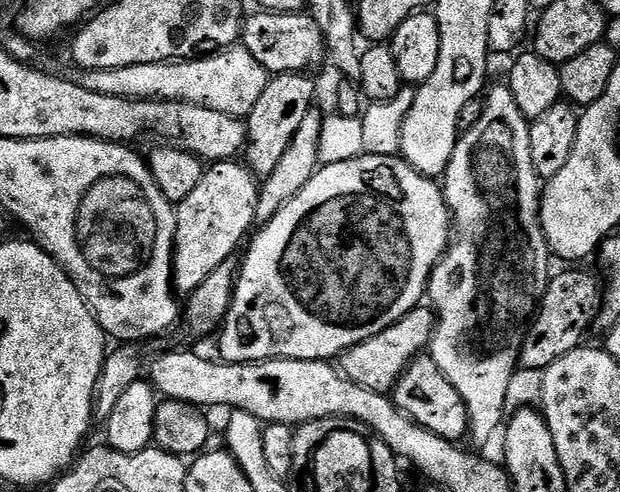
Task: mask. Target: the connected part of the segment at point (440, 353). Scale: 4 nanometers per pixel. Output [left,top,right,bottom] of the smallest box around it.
[426,83,550,441]

